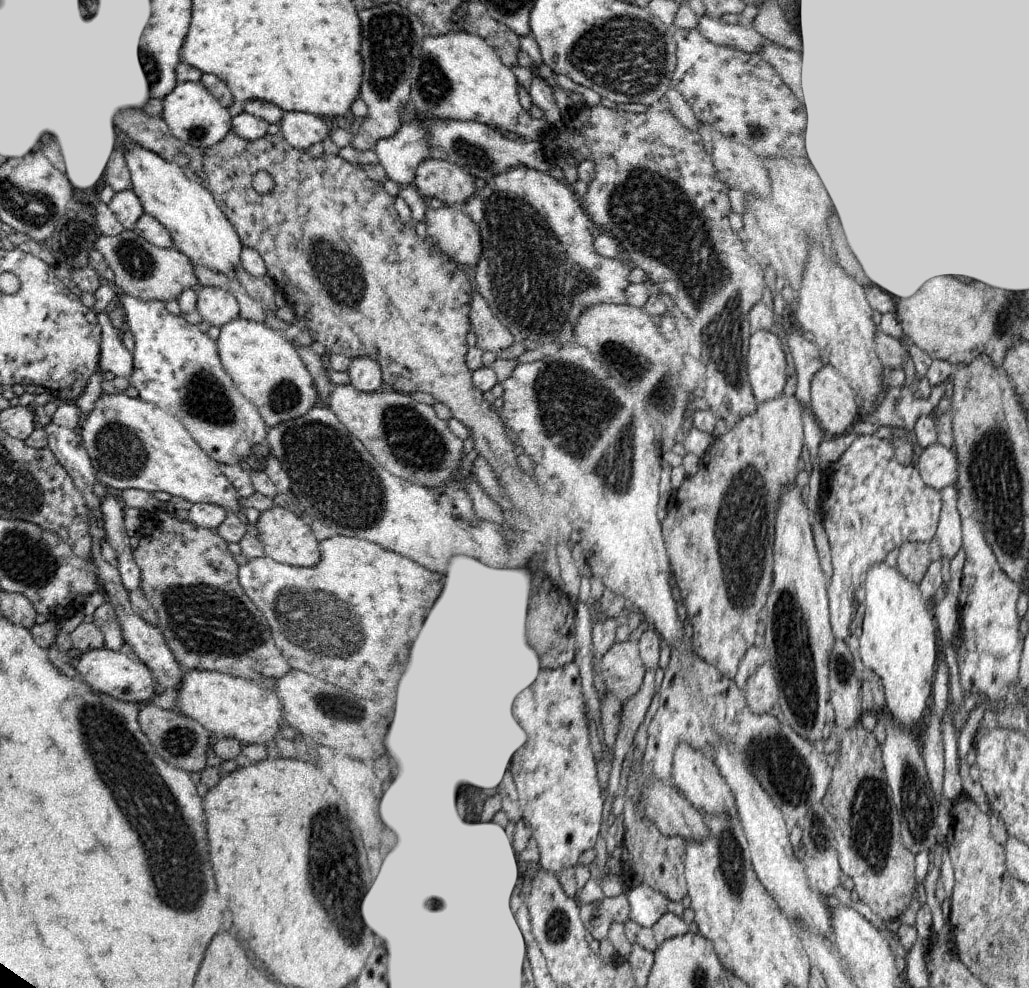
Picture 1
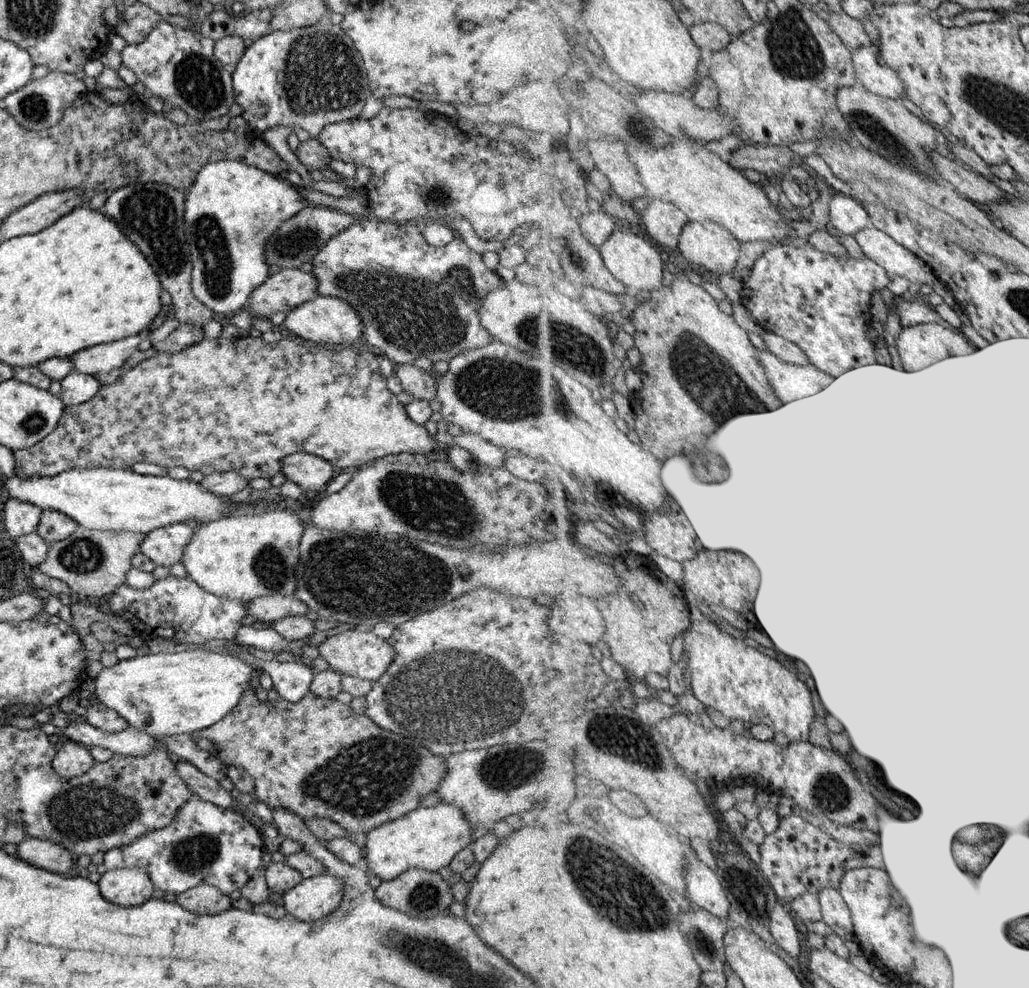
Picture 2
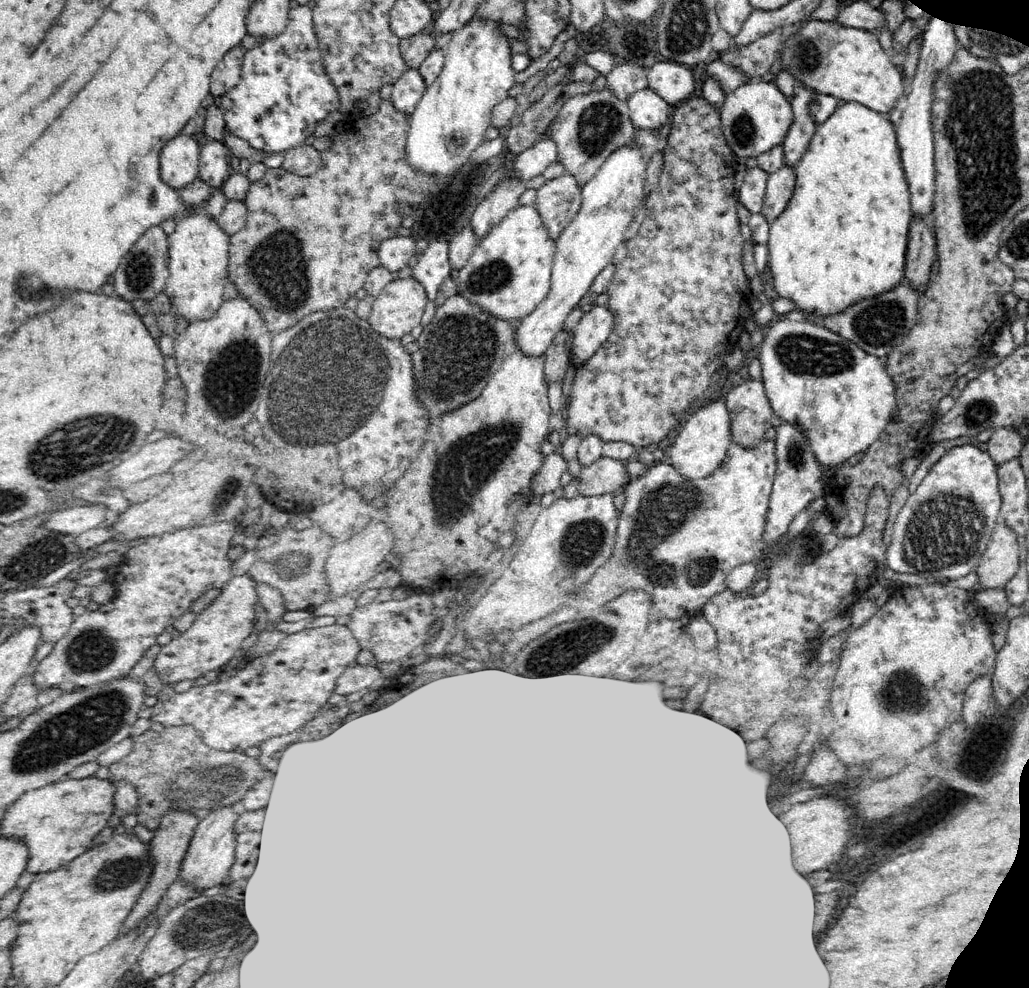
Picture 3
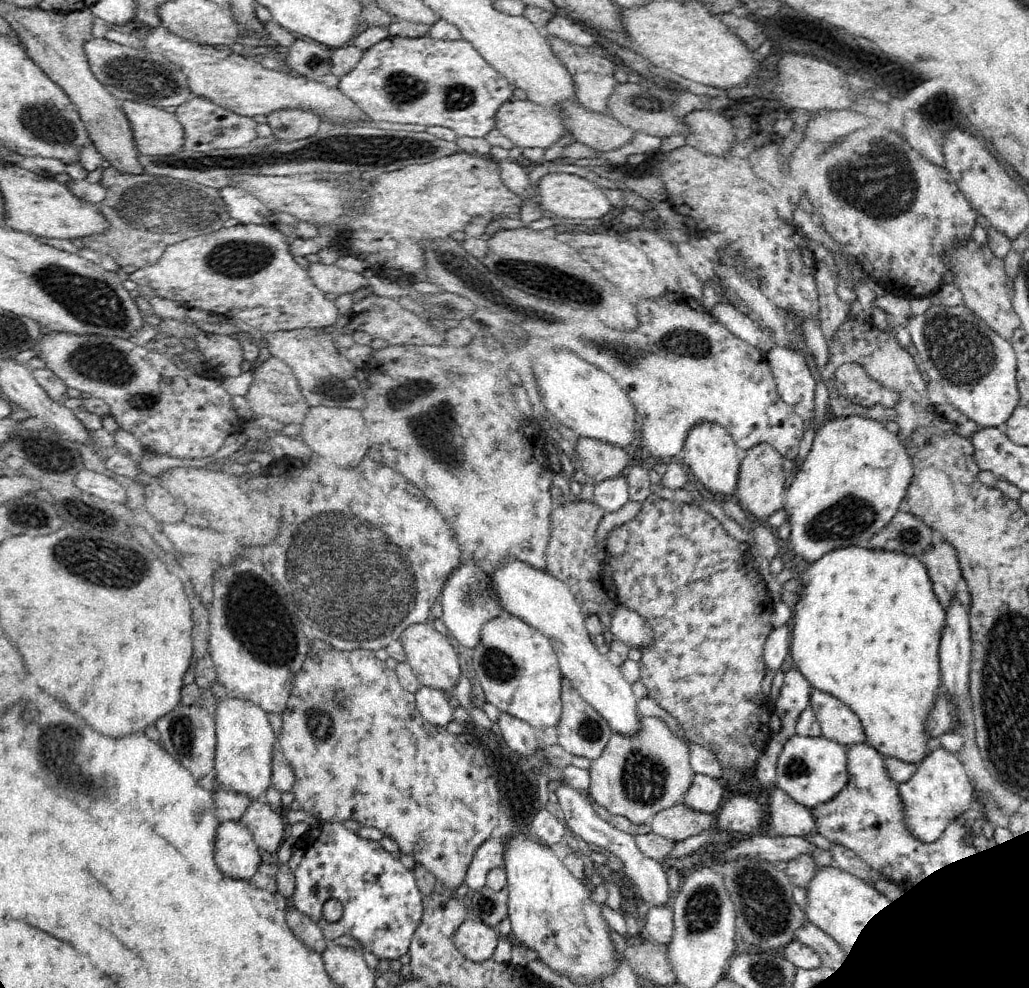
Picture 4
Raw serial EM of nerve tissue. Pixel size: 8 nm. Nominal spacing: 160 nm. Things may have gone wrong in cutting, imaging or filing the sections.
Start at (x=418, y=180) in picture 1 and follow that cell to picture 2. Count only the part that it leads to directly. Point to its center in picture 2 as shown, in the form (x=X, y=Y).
(x=285, y=289)

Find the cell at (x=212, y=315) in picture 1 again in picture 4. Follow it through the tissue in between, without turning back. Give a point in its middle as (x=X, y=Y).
(x=581, y=731)

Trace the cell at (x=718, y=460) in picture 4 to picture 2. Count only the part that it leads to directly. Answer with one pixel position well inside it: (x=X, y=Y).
(x=327, y=319)

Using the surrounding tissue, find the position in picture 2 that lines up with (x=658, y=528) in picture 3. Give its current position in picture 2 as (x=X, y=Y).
(x=449, y=321)

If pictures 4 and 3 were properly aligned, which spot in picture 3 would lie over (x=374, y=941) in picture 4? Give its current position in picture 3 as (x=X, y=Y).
(x=290, y=35)

